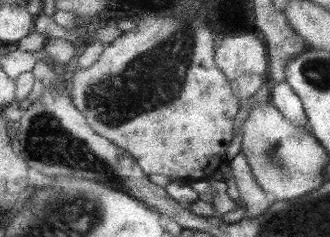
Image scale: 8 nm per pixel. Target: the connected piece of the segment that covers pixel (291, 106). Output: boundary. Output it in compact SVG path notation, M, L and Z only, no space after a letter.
M282 80L278 84L271 83L270 100L292 123L309 127L303 103L288 82Z

